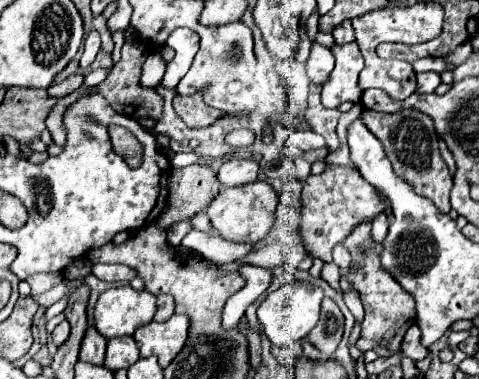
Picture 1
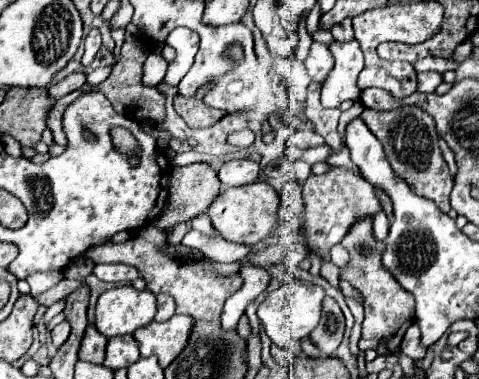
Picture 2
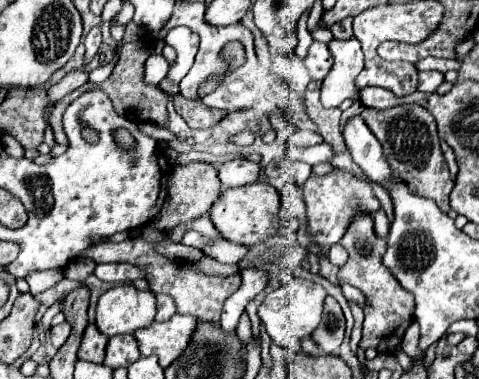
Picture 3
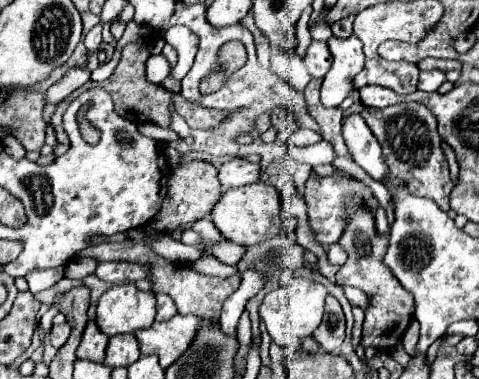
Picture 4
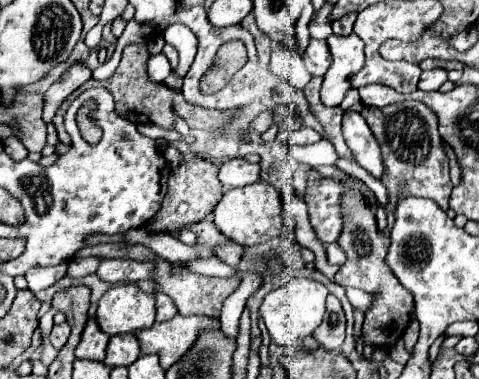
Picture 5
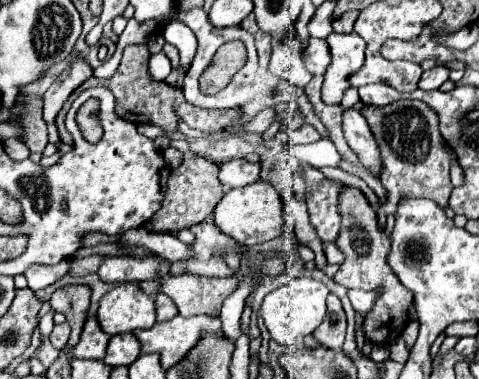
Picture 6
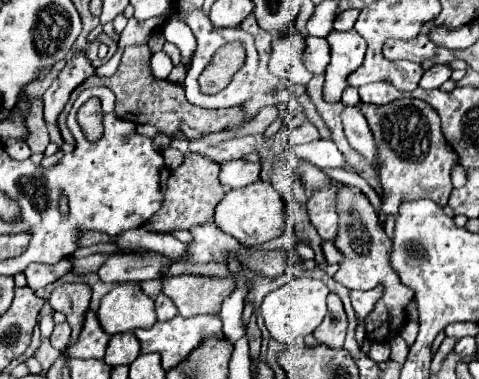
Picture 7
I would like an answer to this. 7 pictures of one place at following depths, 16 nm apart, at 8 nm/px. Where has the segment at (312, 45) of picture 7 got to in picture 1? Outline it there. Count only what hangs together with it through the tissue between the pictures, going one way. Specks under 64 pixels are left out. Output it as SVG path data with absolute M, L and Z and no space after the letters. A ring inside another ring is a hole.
M314 44L312 50L310 50L310 58L308 58L308 64L306 64L306 70L308 70L308 76L312 80L312 84L318 84L318 86L324 86L330 78L330 70L334 68L334 56L328 48L320 46L320 44Z

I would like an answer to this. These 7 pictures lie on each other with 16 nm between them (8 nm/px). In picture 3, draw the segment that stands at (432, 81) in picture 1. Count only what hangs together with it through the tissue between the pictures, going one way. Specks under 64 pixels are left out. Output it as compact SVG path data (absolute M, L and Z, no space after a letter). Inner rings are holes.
M420 72L418 74L418 90L420 92L436 92L436 88L444 82L442 72Z

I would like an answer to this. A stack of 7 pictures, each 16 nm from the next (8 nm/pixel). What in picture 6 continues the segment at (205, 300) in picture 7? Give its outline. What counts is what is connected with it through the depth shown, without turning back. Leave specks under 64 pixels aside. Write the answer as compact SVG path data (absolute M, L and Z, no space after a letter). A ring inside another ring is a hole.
M162 262L156 274L160 292L168 294L182 316L208 314L220 316L220 308L226 296L238 288L238 276L232 278L208 278L198 274L170 274L170 264Z

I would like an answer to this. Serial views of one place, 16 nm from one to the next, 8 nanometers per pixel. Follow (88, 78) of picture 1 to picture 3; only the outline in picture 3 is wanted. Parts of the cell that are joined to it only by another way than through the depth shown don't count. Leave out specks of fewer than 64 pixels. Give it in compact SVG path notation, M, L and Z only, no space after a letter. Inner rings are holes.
M117 54L114 55L113 61L110 64L105 66L98 67L89 73L89 82L91 83L100 83L106 80L110 74L112 74L112 70L114 66L116 66L119 60L119 56Z

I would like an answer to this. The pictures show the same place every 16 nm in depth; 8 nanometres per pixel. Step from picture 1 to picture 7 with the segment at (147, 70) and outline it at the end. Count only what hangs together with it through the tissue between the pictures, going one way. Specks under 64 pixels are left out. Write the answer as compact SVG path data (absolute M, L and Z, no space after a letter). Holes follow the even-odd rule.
M158 52L150 58L150 70L156 80L164 80L172 72L172 60L166 52Z

